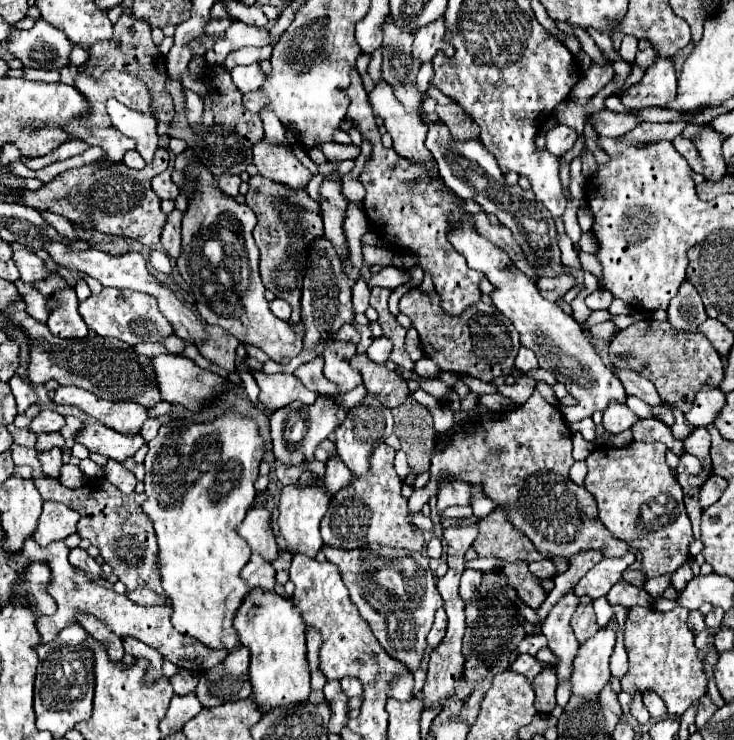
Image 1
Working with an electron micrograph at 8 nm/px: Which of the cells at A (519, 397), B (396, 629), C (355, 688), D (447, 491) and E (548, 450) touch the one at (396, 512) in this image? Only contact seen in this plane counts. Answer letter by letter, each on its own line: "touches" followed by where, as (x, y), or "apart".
A: apart
B: touches (370, 544)
C: apart
D: apart
E: touches (408, 508)

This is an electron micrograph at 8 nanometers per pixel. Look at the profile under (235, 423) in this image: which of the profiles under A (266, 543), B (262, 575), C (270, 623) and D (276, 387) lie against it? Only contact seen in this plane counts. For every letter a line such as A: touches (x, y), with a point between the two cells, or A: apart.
A: touches (239, 524)
B: touches (242, 570)
C: touches (233, 619)
D: apart

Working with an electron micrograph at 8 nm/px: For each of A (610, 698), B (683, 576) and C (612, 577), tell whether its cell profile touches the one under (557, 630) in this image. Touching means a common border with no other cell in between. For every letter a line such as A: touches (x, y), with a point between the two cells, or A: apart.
A: apart
B: apart
C: touches (575, 593)

